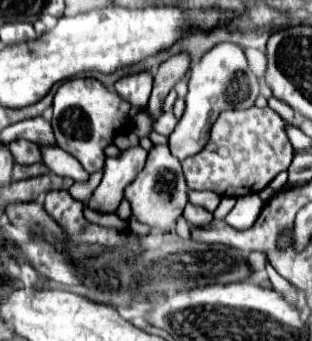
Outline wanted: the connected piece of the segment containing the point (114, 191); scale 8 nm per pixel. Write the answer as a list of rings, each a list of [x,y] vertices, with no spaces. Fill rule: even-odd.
[[[131,146],[121,150],[119,156],[105,160],[105,174],[93,196],[89,198],[89,208],[99,212],[115,212],[123,200],[123,190],[131,180],[143,170],[147,150],[141,146]]]

